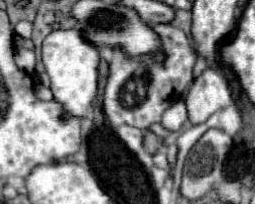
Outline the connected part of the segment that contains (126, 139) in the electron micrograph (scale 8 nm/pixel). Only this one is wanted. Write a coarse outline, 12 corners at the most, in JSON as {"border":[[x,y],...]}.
{"border":[[117,127],[117,135],[133,153],[143,149],[143,131]]}

